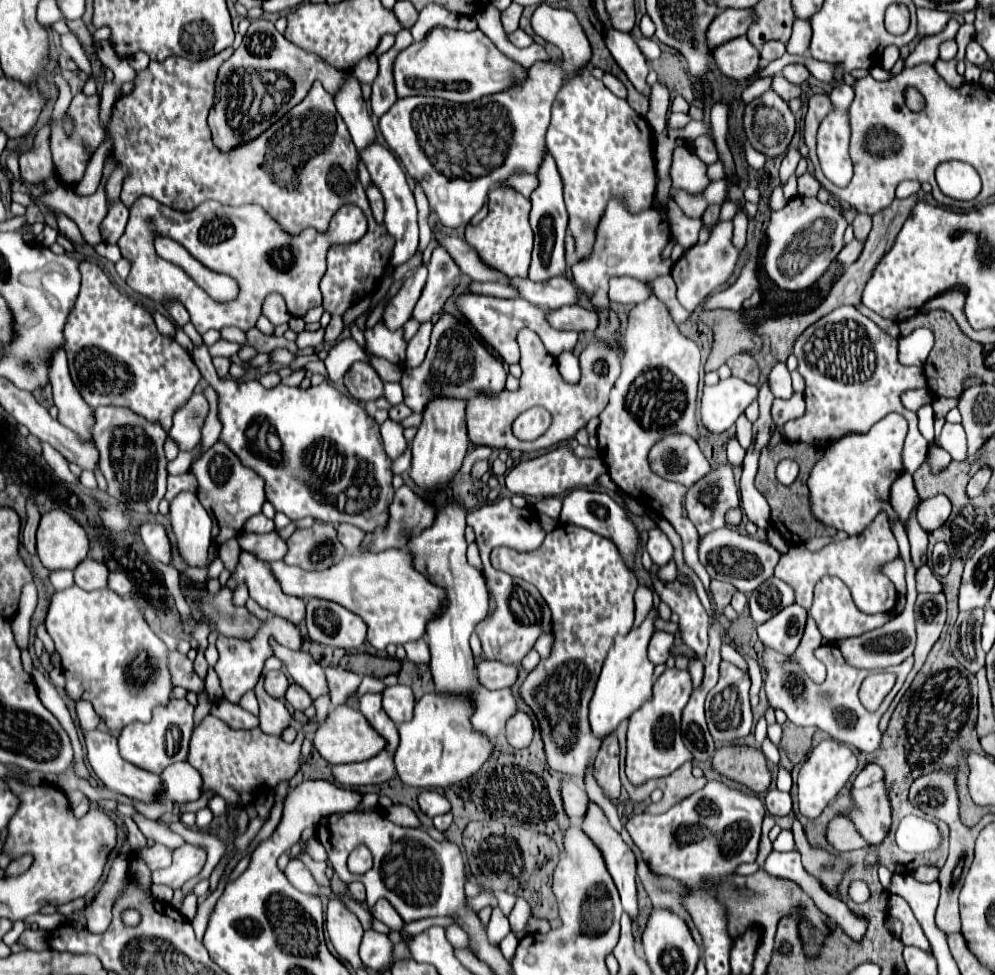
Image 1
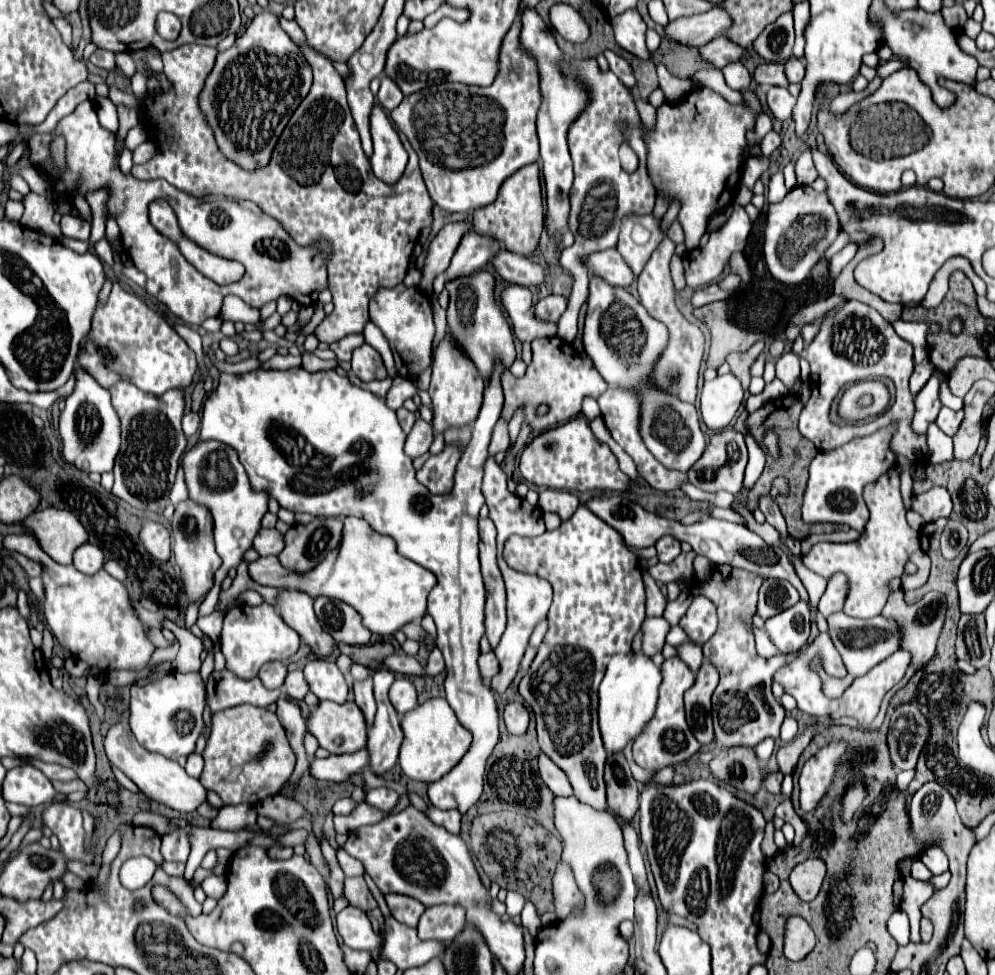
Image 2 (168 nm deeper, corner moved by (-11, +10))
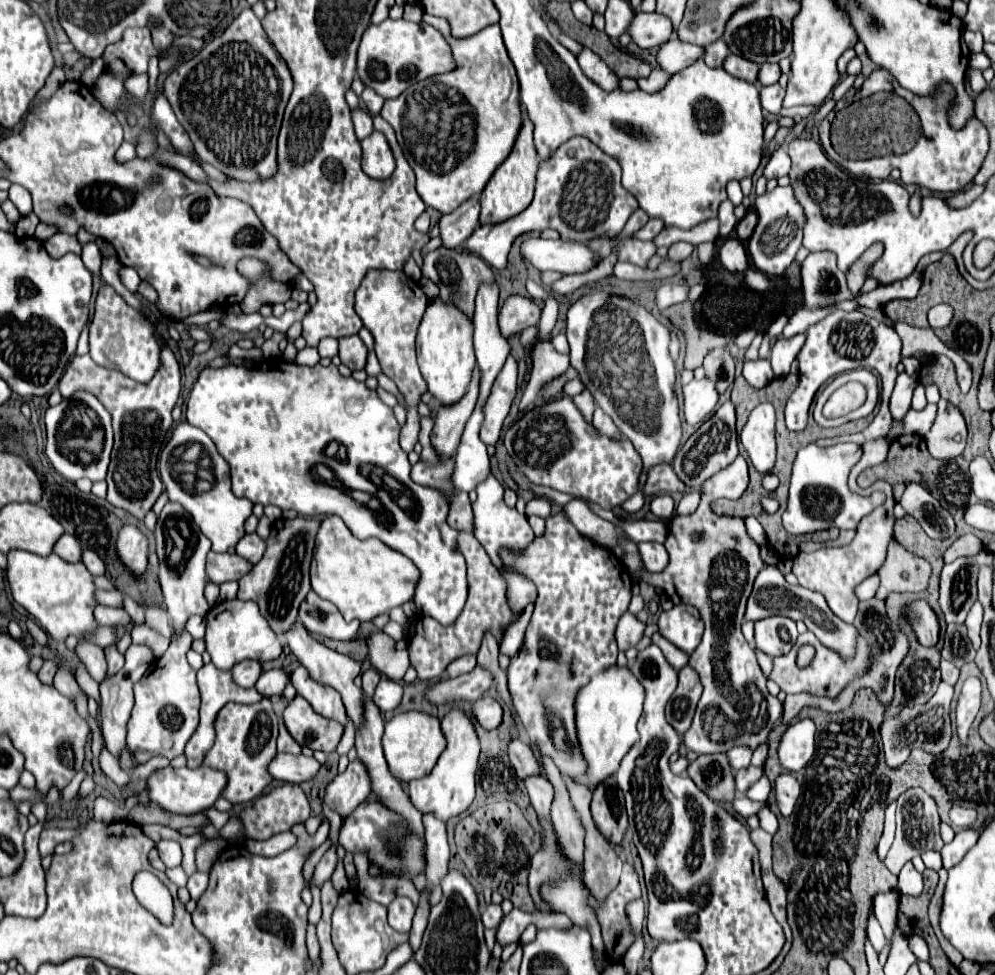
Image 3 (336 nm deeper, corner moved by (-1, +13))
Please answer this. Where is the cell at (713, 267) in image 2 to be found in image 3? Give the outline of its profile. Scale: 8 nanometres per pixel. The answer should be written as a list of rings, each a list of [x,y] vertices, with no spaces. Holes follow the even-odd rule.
[[[725,199],[725,201],[721,203],[721,207],[719,207],[719,221],[721,221],[719,237],[727,239],[727,237],[733,233],[735,225],[737,225],[737,217],[735,217],[735,213],[733,213],[733,203],[731,203],[729,199]]]

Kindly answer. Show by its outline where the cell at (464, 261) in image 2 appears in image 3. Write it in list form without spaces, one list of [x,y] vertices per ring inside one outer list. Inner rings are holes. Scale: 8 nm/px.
[[[573,137],[567,143],[563,143],[549,161],[541,163],[537,171],[535,199],[523,213],[497,225],[477,227],[461,247],[467,253],[479,255],[489,265],[503,269],[507,265],[507,253],[513,241],[527,231],[555,229],[559,231],[563,241],[577,241],[577,243],[589,243],[591,239],[597,237],[613,239],[621,233],[629,215],[637,207],[639,207],[637,199],[631,193],[627,193],[621,185],[619,161],[603,153],[587,137]],[[569,193],[575,193],[577,197],[573,197],[571,199],[573,203],[569,203],[567,207],[565,199]],[[567,209],[571,209],[573,213],[567,213]]]

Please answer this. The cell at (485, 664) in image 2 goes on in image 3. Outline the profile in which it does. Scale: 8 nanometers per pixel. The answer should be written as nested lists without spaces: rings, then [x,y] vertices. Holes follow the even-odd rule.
[[[463,655],[463,657],[455,659],[453,663],[449,663],[449,667],[447,667],[447,675],[449,675],[449,677],[459,677],[459,675],[463,675],[463,673],[473,671],[475,665],[477,665],[475,655]]]

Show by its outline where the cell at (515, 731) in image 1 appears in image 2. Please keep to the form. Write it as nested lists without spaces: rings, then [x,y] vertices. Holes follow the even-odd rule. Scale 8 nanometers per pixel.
[[[509,702],[503,710],[503,722],[507,732],[511,734],[525,734],[529,724],[529,710],[521,702]]]

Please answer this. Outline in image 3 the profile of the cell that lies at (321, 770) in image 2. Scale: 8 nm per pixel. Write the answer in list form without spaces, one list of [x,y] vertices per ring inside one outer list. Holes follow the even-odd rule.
[[[279,753],[275,761],[269,765],[269,773],[273,779],[287,781],[287,783],[303,783],[313,779],[321,769],[321,763],[315,757],[305,757],[305,755],[289,755],[289,753]]]

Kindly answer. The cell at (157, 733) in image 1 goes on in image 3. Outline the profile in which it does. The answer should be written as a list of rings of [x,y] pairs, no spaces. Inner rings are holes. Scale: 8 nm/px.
[[[187,631],[179,633],[179,637],[173,633],[165,655],[159,657],[153,667],[135,683],[135,705],[127,725],[127,747],[137,763],[145,763],[155,755],[175,759],[185,751],[187,741],[199,725],[199,689],[195,683],[195,671],[185,657],[185,653],[191,649],[191,643],[193,637]]]

